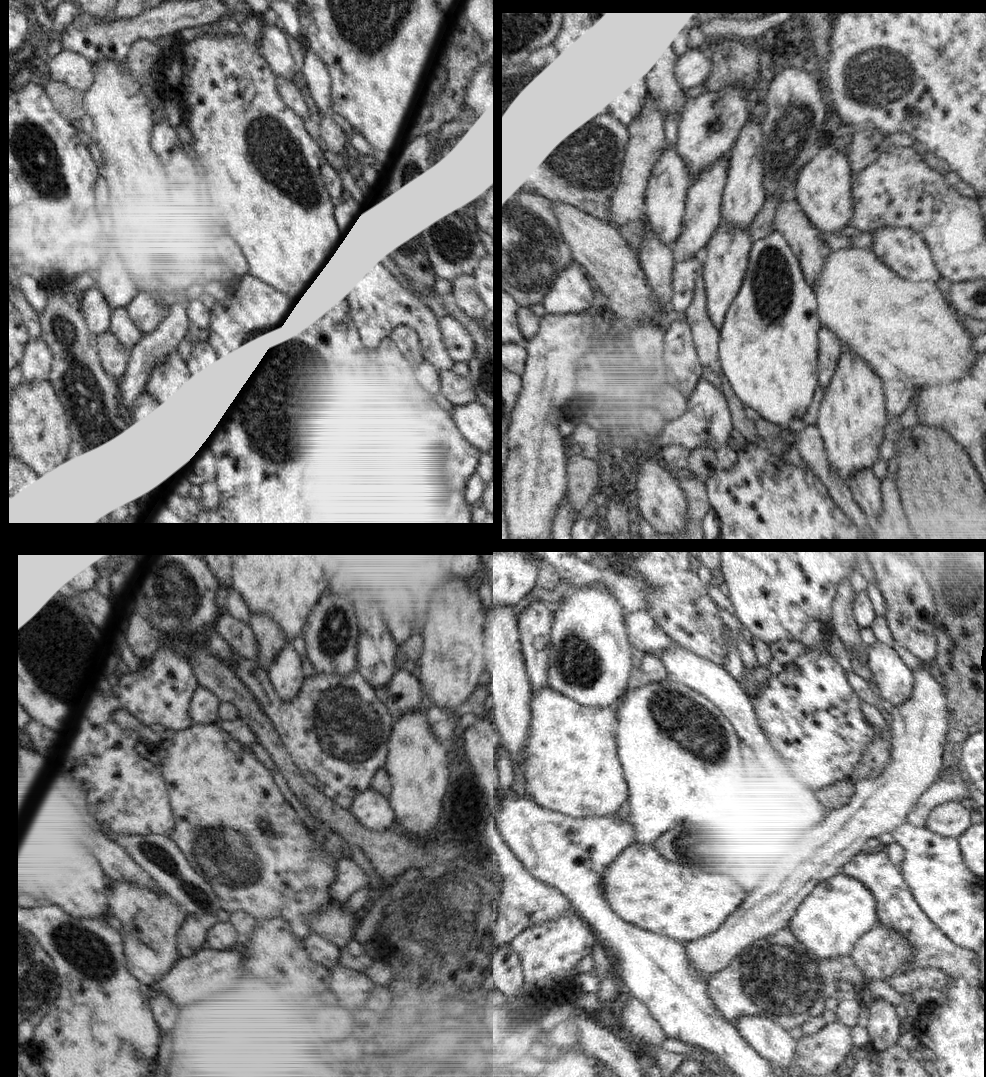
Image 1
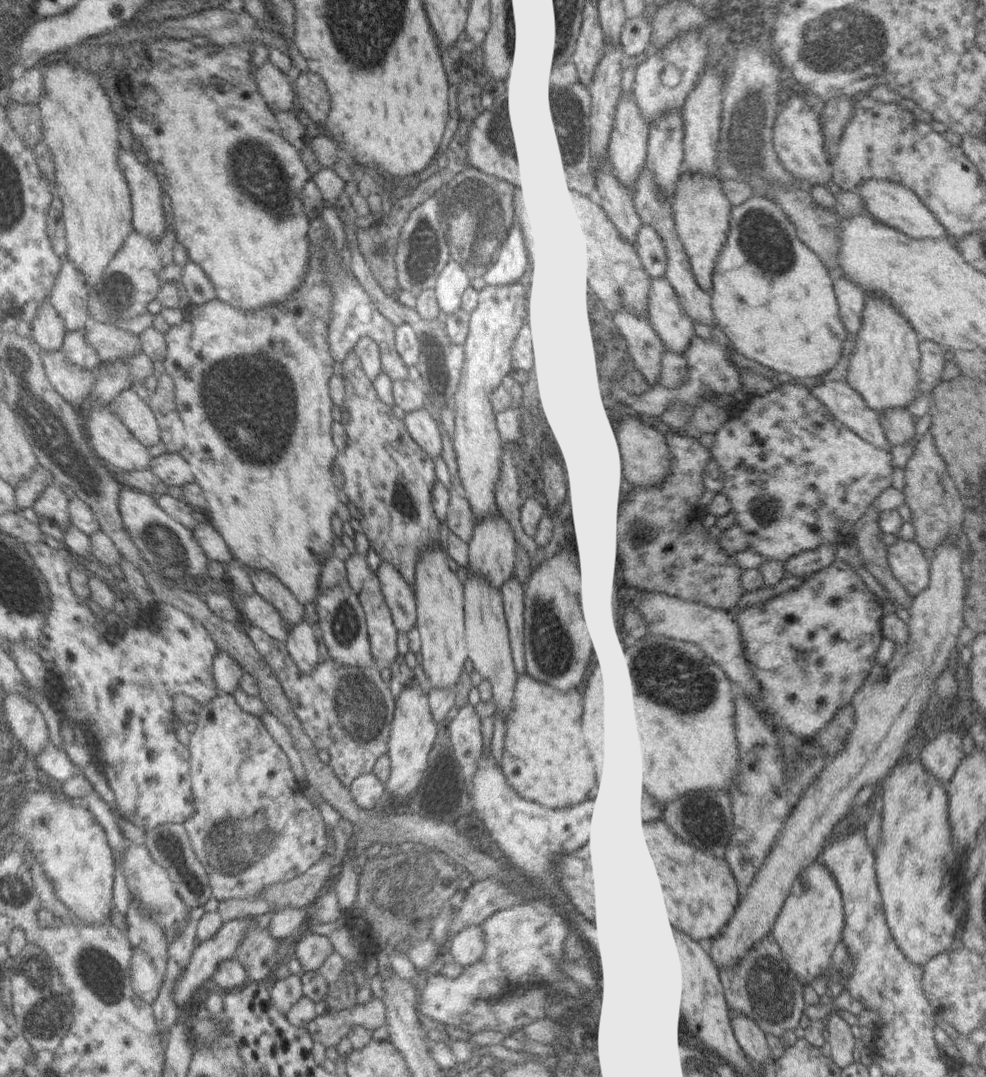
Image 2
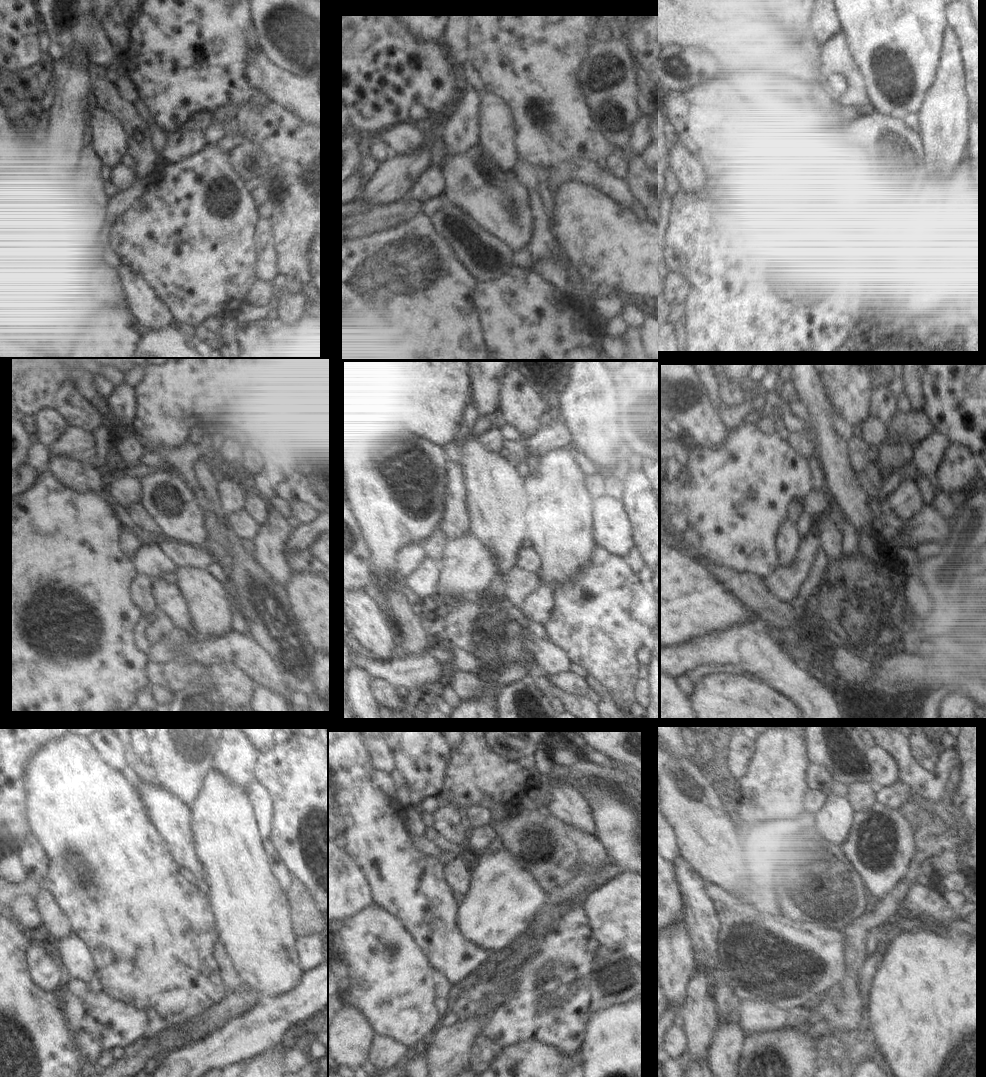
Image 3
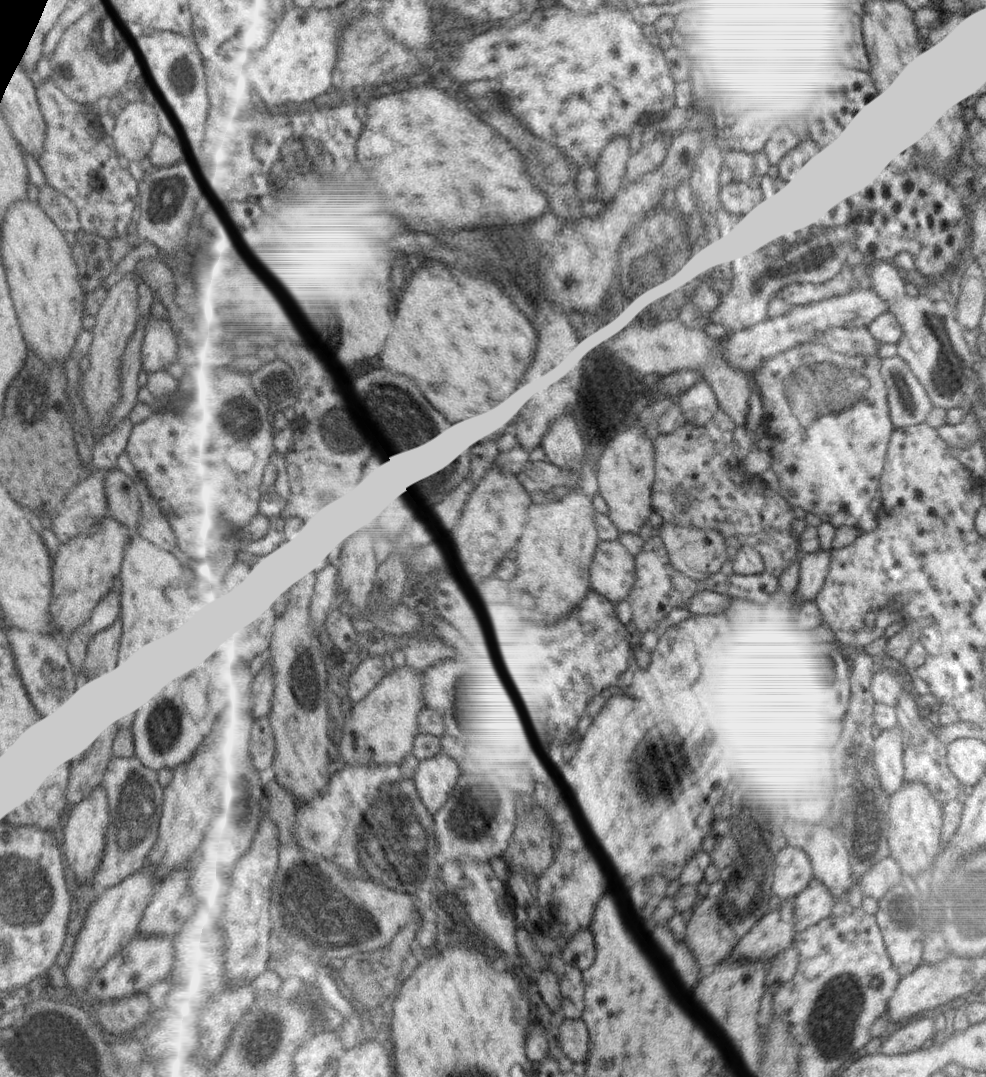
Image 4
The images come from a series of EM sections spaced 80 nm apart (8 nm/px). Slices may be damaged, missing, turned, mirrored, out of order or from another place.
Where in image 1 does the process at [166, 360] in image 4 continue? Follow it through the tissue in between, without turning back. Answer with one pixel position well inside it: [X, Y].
[891, 675]

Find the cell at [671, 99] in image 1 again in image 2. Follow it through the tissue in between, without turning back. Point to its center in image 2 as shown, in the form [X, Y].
[612, 15]

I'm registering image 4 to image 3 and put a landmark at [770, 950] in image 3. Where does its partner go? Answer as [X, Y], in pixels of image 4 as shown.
[323, 897]

